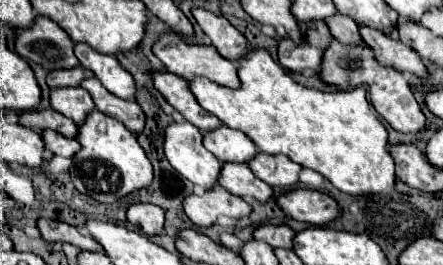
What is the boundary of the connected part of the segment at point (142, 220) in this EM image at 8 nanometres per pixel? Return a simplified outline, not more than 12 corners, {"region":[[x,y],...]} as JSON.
{"region":[[134,203],[126,219],[142,233],[154,235],[164,227],[158,205]]}

